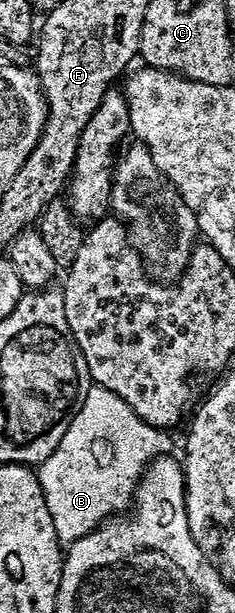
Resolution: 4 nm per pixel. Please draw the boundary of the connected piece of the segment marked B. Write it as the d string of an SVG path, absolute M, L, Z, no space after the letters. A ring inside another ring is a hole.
M99 388L88 389L86 396L80 399L70 428L66 428L66 436L62 436L58 448L54 448L51 456L38 466L42 492L46 496L46 508L50 508L50 520L54 520L54 532L58 532L60 543L77 542L80 537L88 534L90 528L99 526L101 522L127 511L133 505L133 495L140 475L148 469L148 463L153 458L165 453L160 445L160 434L159 429L141 420L128 407L126 400L114 396L114 392Z

